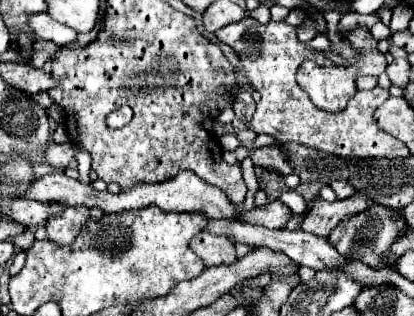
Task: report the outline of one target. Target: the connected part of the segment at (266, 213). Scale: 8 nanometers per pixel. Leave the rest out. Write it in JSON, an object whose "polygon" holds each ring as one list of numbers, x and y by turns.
{"polygon":[[274,200,264,208,256,208,254,212,240,212,242,222,260,224,266,228,284,228,290,218,292,218,292,212,280,200]]}

